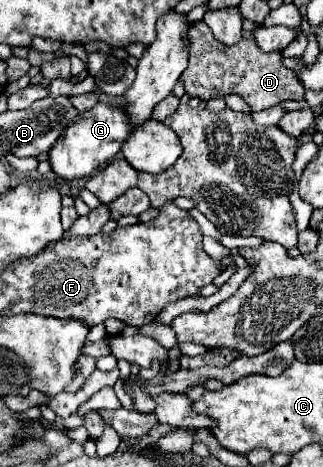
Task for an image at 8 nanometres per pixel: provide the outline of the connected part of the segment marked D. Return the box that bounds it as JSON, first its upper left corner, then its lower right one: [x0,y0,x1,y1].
[182,21,304,111]

